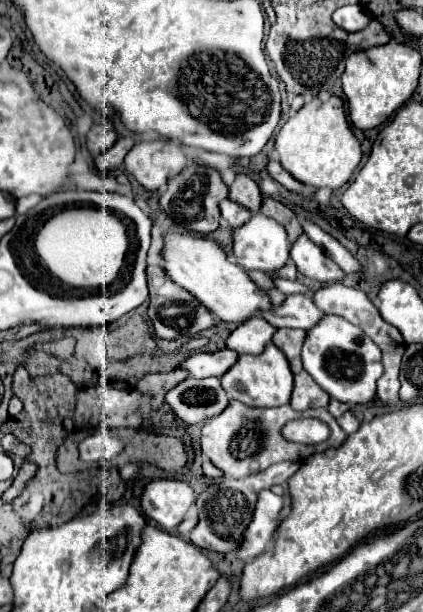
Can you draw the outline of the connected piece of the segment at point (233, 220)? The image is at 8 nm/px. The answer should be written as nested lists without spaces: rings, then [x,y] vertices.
[[[229,198],[221,200],[219,208],[221,208],[221,216],[229,222],[231,228],[239,228],[251,216],[251,210],[245,210],[245,206],[241,206],[241,204],[237,204],[237,202],[229,200]]]

